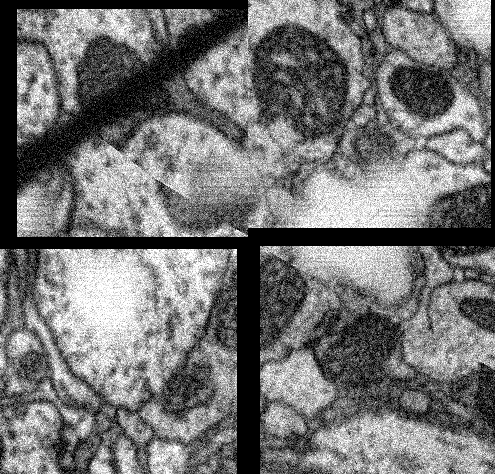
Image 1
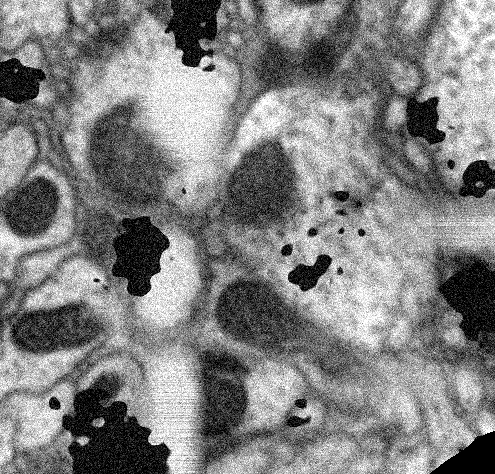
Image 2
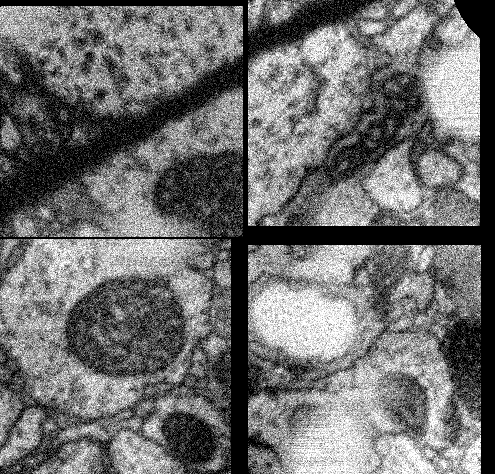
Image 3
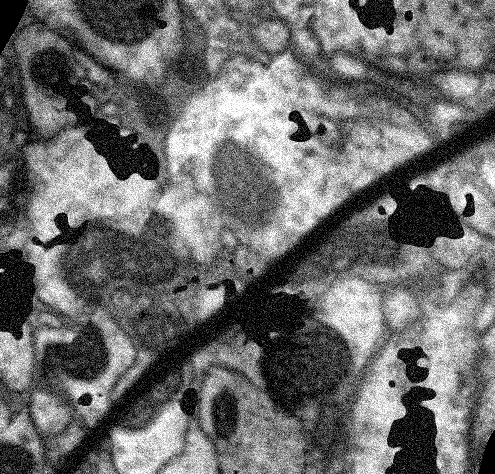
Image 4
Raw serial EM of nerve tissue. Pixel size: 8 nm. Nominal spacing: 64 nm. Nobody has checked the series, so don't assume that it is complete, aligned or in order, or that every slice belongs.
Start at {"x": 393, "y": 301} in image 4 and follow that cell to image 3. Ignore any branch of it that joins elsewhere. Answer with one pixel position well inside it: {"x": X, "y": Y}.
{"x": 435, "y": 167}

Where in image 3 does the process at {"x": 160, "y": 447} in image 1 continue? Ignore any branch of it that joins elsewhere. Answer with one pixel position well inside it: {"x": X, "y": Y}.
{"x": 454, "y": 27}

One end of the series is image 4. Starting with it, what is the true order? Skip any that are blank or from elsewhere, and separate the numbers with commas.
4, 2, 1, 3

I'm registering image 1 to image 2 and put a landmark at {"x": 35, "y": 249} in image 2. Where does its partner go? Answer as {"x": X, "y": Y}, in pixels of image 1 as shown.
{"x": 441, "y": 128}

